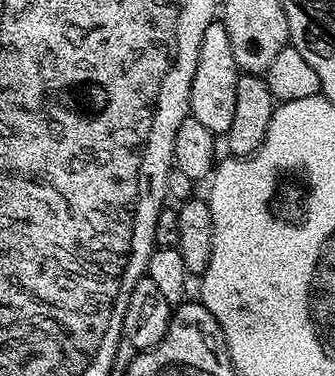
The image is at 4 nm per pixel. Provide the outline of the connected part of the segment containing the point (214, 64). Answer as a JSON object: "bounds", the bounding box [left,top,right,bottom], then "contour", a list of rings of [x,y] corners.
{"bounds":[189,20,240,136],"contour":[[[221,20],[208,24],[200,40],[200,56],[196,60],[196,76],[192,76],[189,117],[200,120],[208,132],[225,136],[232,128],[232,116],[236,112],[236,84],[240,71],[236,56],[232,56],[232,40],[228,40],[228,28]]]}

